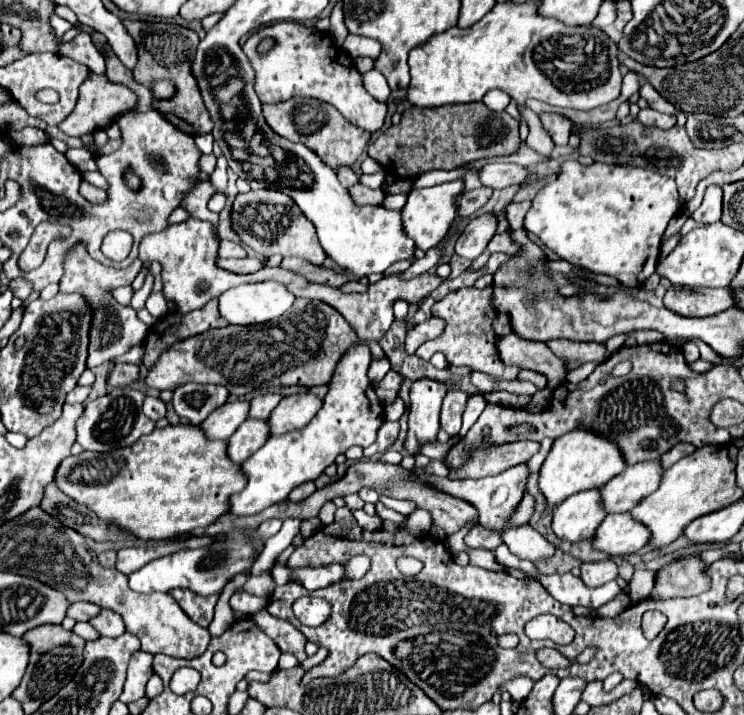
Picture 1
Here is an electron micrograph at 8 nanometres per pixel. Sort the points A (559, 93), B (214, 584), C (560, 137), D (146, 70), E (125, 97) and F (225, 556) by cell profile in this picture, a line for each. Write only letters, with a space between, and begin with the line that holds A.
A
B F
C
D
E

